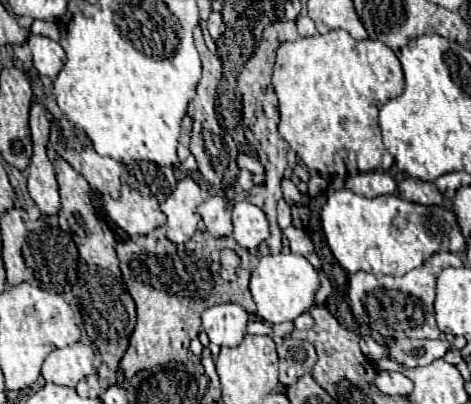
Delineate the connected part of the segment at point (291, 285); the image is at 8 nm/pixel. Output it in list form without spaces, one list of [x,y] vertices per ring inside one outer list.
[[[277,253],[259,259],[259,265],[251,273],[249,289],[257,305],[257,315],[269,323],[283,323],[293,321],[301,313],[309,311],[315,293],[319,291],[319,275],[305,257],[293,253]]]

